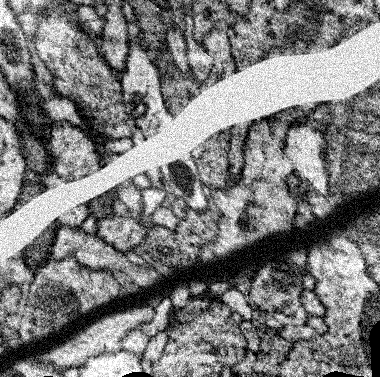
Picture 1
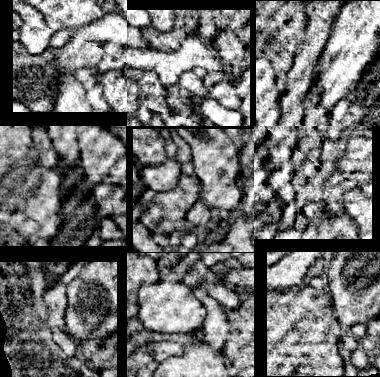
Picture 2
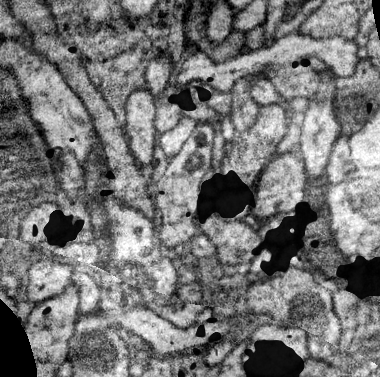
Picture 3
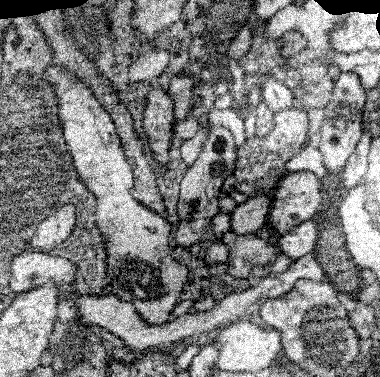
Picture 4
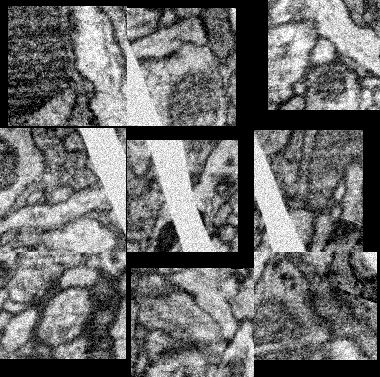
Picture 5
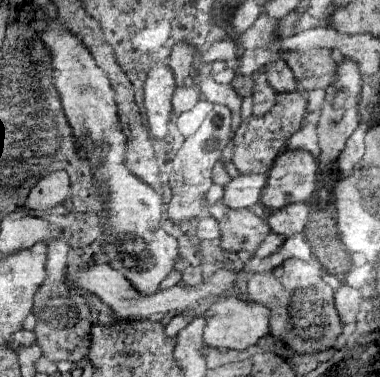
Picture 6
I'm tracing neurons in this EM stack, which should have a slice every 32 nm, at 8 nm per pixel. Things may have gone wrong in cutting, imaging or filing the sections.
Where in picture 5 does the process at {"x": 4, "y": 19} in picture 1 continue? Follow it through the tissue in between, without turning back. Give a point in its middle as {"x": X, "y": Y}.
{"x": 239, "y": 374}

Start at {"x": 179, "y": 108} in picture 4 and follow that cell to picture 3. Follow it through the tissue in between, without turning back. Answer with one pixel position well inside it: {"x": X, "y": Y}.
{"x": 158, "y": 77}

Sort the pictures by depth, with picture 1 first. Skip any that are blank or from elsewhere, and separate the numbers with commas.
1, 5, 4, 6, 3, 2

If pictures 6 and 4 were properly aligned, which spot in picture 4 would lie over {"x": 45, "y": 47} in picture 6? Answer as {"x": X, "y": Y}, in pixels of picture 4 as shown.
{"x": 44, "y": 83}

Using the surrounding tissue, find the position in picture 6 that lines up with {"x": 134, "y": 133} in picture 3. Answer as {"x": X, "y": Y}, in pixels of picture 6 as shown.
{"x": 152, "y": 110}

